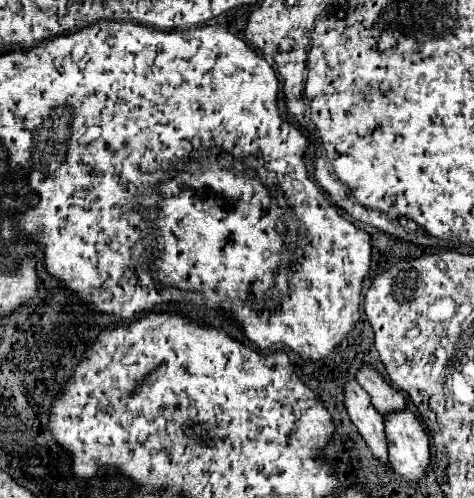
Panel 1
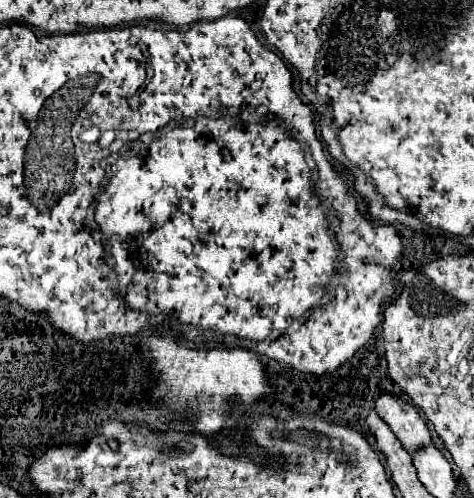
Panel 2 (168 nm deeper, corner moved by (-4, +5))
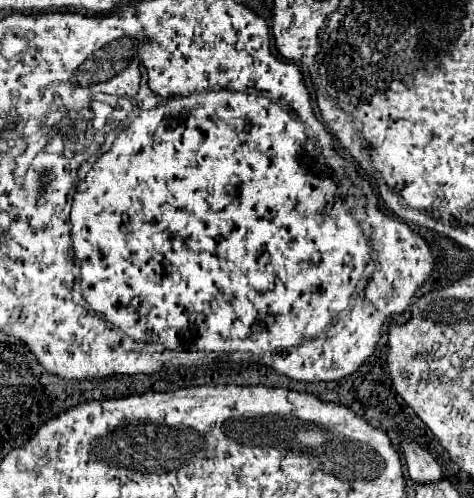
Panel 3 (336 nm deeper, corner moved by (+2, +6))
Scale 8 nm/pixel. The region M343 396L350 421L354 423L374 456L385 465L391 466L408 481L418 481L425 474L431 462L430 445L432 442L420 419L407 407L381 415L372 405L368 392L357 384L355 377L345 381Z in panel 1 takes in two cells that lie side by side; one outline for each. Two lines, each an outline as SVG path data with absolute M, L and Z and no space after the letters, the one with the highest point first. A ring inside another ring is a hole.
M354 377L345 381L343 396L350 421L366 441L368 449L378 460L389 465L383 415L372 405L368 392L357 384Z
M410 408L383 415L389 466L401 477L415 482L431 462L431 439Z

